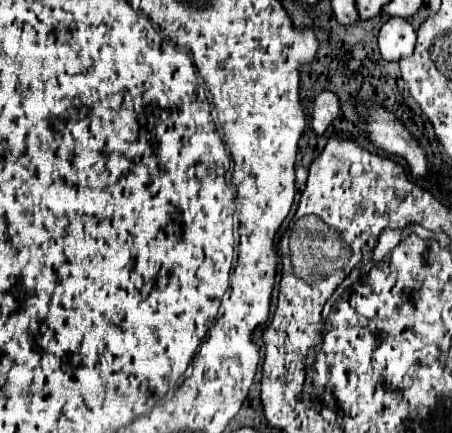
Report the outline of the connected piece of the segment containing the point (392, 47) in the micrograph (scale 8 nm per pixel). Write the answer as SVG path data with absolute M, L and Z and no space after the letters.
M389 18L379 32L381 56L389 62L397 62L411 56L415 48L415 30L403 18Z

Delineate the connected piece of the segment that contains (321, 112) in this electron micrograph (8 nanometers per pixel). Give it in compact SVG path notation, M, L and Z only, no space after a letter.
M321 92L315 98L315 108L313 108L313 120L311 120L311 128L317 134L323 134L329 124L341 114L341 100L335 92Z

